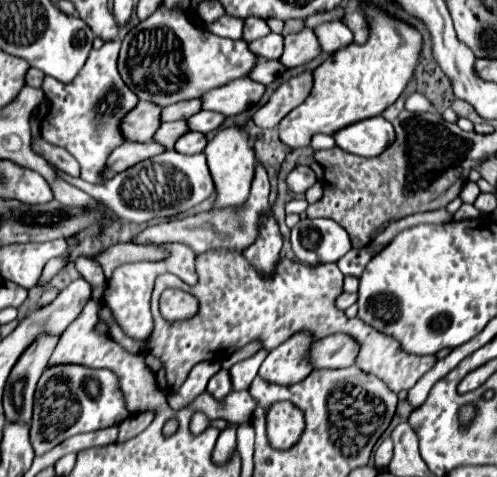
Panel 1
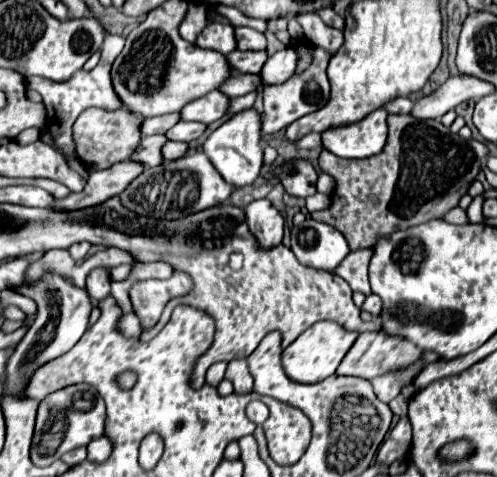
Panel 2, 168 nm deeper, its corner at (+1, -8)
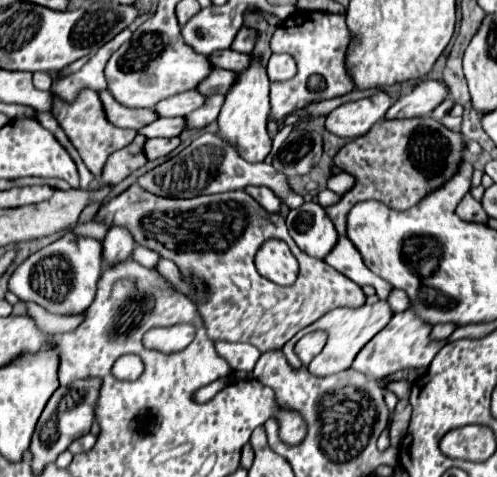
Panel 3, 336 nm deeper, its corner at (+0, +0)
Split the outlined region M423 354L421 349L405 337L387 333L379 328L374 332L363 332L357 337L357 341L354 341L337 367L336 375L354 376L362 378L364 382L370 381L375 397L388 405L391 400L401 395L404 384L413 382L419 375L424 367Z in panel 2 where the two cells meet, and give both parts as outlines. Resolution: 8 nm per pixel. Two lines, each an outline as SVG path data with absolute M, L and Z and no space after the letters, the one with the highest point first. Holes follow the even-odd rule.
M379 328L374 332L363 332L357 337L357 341L354 341L353 346L337 367L336 375L362 378L364 382L373 381L374 378L382 376L384 373L406 369L408 365L422 361L423 354L421 349L410 343L410 340L405 337L387 333Z
M416 361L408 365L406 369L393 370L390 373L384 373L382 376L370 381L374 389L375 397L384 404L389 404L391 400L401 395L401 389L404 384L413 382L424 367L424 361Z

